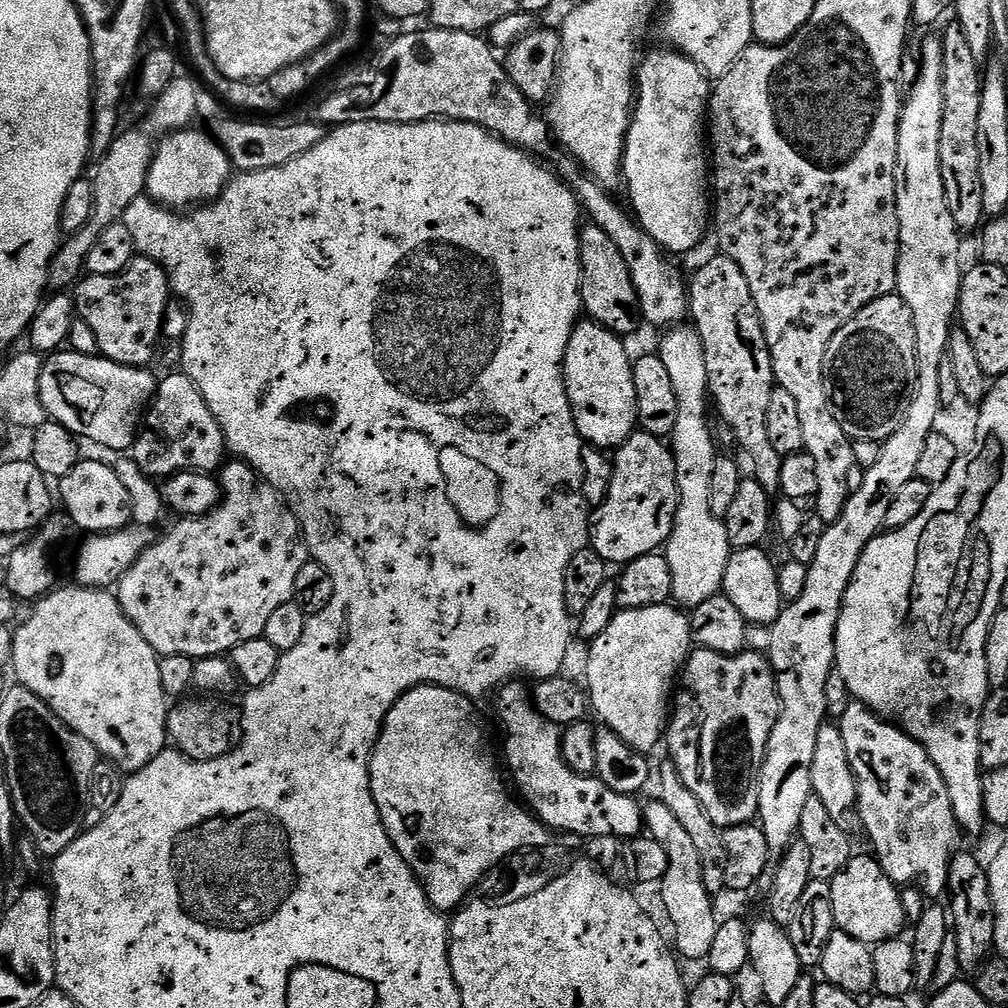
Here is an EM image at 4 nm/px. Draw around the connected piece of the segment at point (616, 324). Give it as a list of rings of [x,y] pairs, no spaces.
[[[591,222],[585,223],[580,230],[580,299],[587,319],[595,320],[602,327],[609,328],[618,337],[629,338],[628,336],[634,335],[644,324],[638,290],[634,288],[634,278],[630,276],[630,270],[626,268],[626,262],[618,246],[614,246],[606,230]]]

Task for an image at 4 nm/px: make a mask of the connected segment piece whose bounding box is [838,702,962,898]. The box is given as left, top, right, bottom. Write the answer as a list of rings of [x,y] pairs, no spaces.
[[[850,702],[838,723],[856,779],[855,815],[872,843],[871,851],[876,861],[897,886],[918,886],[925,897],[943,897],[948,890],[950,862],[958,855],[956,843],[962,839],[962,833],[950,806],[946,782],[942,782],[942,774],[938,774],[938,766],[930,762],[930,754],[904,733],[903,728],[877,716],[866,704]]]

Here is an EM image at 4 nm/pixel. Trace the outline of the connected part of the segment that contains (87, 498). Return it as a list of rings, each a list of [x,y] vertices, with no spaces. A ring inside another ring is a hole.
[[[81,459],[80,463],[74,466],[74,470],[70,470],[70,474],[59,477],[58,484],[58,500],[59,503],[60,500],[64,503],[63,511],[67,519],[75,527],[77,524],[84,534],[117,532],[133,523],[130,494],[126,494],[126,489],[111,463],[103,464],[100,460]]]

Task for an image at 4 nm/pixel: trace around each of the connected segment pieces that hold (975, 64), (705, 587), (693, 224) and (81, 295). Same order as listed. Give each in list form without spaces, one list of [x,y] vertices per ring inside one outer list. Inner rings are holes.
[[[949,23],[940,40],[942,46],[942,139],[938,142],[938,158],[946,202],[961,233],[975,233],[981,227],[986,213],[982,206],[982,154],[978,154],[978,110],[982,106],[982,64],[974,58],[962,26]],[[981,219],[981,220],[980,220]]]
[[[692,326],[677,327],[665,336],[668,337],[664,340],[664,349],[659,349],[658,354],[662,362],[666,362],[666,371],[674,382],[674,394],[678,394],[678,422],[670,437],[670,447],[676,457],[676,481],[680,495],[676,524],[666,545],[666,555],[674,578],[672,600],[681,609],[691,610],[702,606],[706,598],[721,595],[726,562],[734,549],[723,519],[716,516],[710,506],[710,478],[714,474],[718,451],[712,428],[708,425],[710,397],[702,338]]]
[[[667,51],[656,52],[639,61],[637,93],[624,148],[622,176],[626,184],[628,180],[628,196],[632,199],[630,208],[640,227],[660,244],[665,253],[673,254],[698,247],[704,235],[710,232],[710,213],[714,204],[710,199],[710,148],[706,143],[706,125],[710,120],[713,85],[689,56]]]
[[[137,255],[124,272],[113,276],[85,275],[74,288],[77,317],[84,320],[90,330],[94,330],[98,337],[99,355],[115,364],[124,364],[127,368],[148,368],[151,365],[151,360],[156,356],[156,347],[160,344],[160,331],[164,328],[168,299],[173,299],[173,296],[172,286],[163,266],[149,256],[142,255]]]

